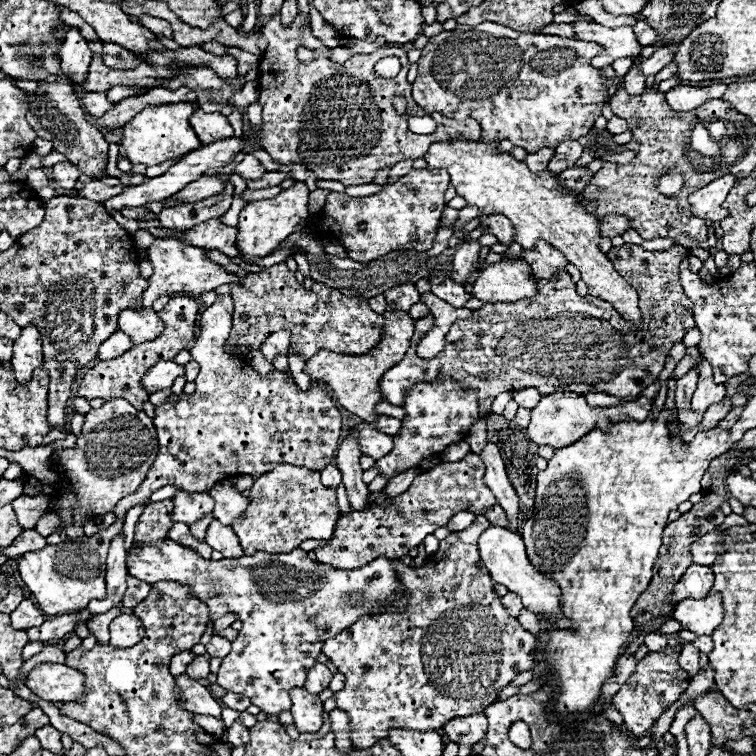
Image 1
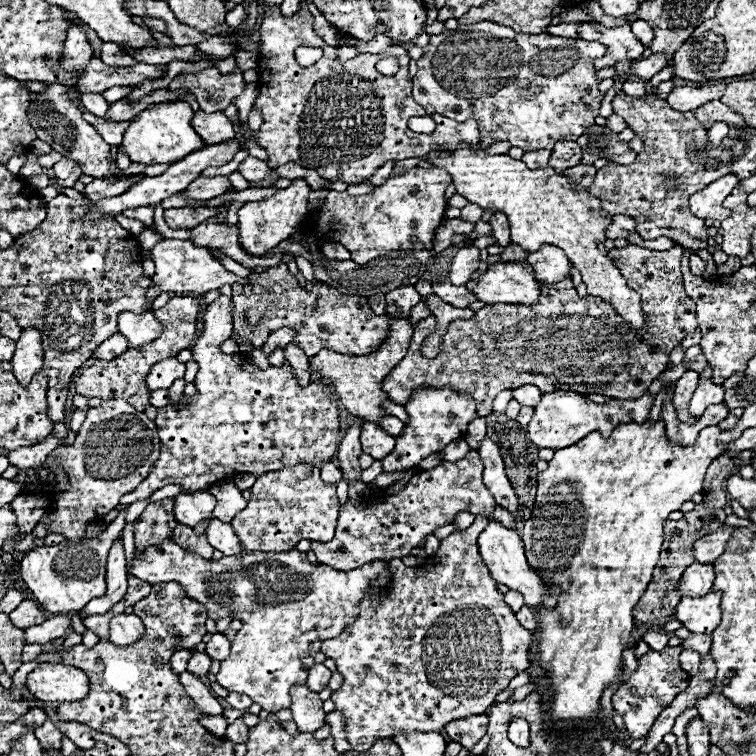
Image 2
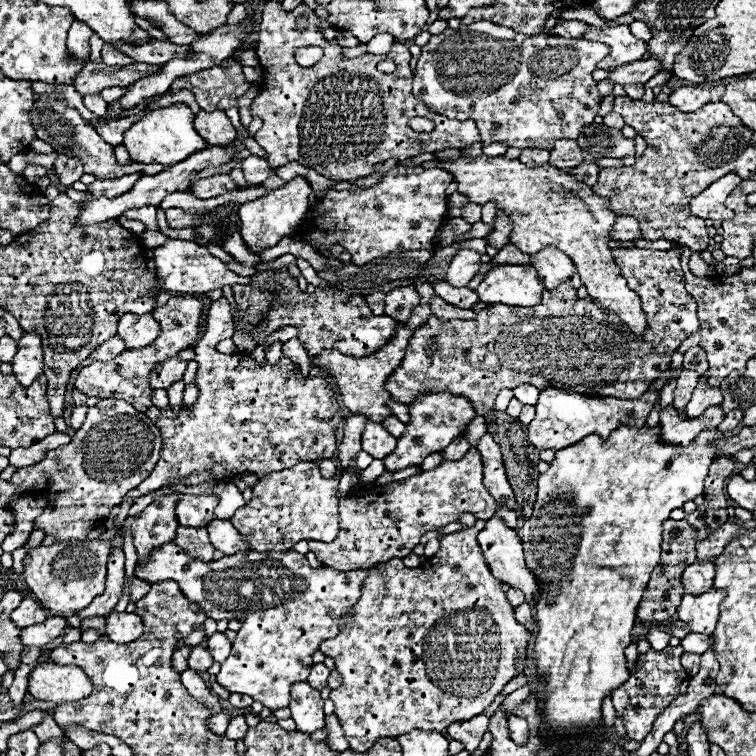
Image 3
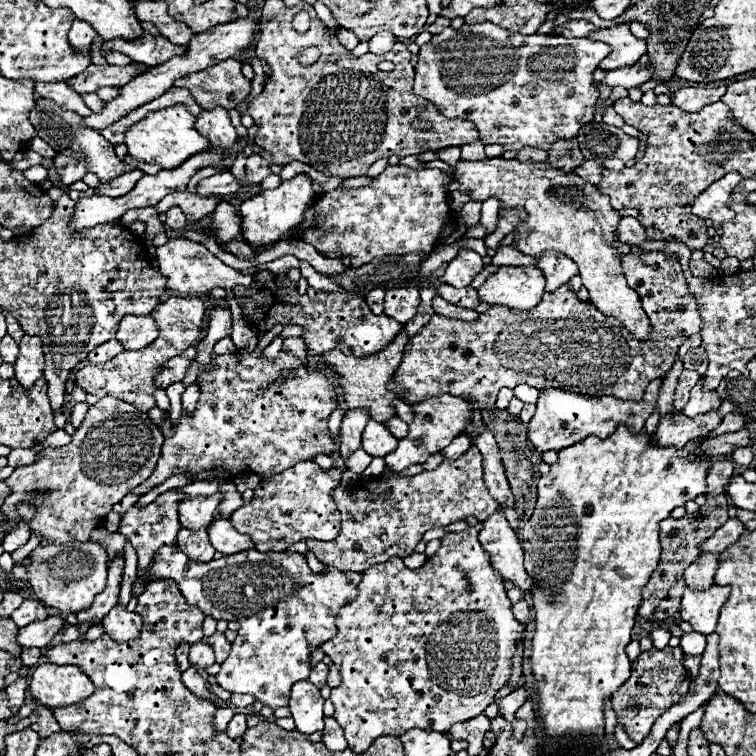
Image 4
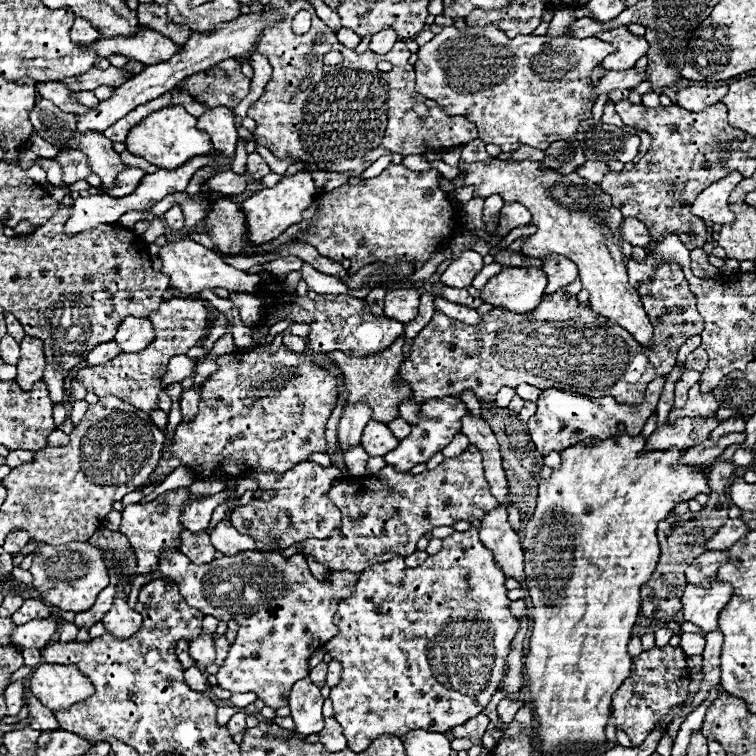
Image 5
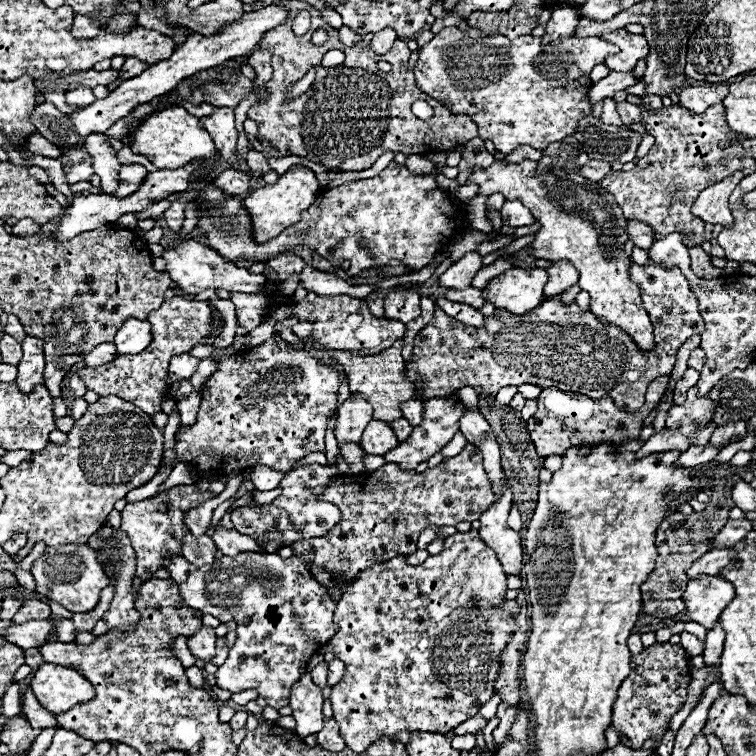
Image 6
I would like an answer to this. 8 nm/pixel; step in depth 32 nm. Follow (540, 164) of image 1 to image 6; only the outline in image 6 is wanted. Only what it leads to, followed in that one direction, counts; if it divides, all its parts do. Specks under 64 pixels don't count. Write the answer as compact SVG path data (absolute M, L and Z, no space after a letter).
M520 146L520 148L514 148L512 154L508 154L504 158L504 162L524 162L524 160L538 160L540 158L540 150L534 150L530 146Z

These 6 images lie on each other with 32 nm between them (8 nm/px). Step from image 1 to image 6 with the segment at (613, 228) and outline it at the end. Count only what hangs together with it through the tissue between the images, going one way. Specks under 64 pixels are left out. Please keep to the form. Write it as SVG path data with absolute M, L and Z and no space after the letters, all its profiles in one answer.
M628 220L628 234L630 234L630 240L634 240L634 244L638 248L644 248L644 250L650 250L652 244L656 242L654 238L654 230L638 220Z

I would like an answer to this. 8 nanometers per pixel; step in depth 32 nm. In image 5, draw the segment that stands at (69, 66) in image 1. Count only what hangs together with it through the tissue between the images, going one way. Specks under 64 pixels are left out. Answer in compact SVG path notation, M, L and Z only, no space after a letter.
M76 18L74 26L70 30L70 36L78 44L88 44L88 40L96 40L100 36L100 32L86 18Z

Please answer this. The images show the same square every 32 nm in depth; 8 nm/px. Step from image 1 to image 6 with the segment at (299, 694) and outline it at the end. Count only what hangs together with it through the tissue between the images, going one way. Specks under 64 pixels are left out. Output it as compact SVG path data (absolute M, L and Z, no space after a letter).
M304 674L294 686L292 686L292 696L290 696L290 706L292 706L292 716L296 718L296 734L300 738L306 738L314 732L318 732L324 726L324 716L322 716L322 690L312 682L310 674Z

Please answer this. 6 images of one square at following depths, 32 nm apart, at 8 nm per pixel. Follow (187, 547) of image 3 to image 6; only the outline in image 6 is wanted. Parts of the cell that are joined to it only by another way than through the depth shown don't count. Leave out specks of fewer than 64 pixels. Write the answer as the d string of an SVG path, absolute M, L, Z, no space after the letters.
M188 534L184 538L184 544L182 544L182 556L190 560L190 564L194 566L204 566L204 564L210 564L214 562L214 552L216 552L216 546L214 542L210 540L210 536L192 536Z

